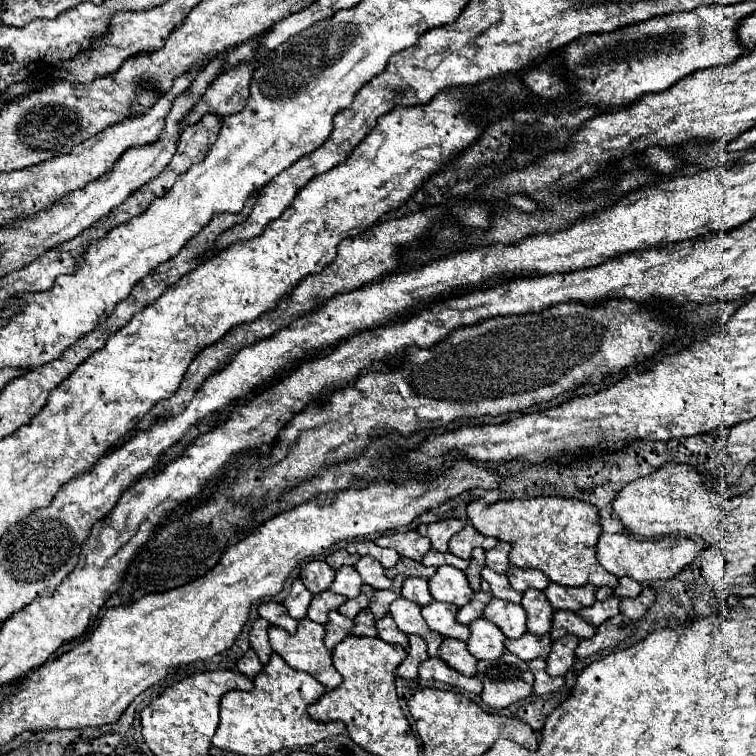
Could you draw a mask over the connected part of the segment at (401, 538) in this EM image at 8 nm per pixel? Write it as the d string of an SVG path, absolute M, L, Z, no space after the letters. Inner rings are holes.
M416 531L382 535L382 537L376 539L376 543L380 547L390 547L390 549L398 551L402 557L408 557L408 559L414 559L414 561L422 561L422 557L432 547L430 541L426 537L422 537L420 533L416 533Z

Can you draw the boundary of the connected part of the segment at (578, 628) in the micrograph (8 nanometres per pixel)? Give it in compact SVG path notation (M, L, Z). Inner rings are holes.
M556 611L550 635L554 639L558 639L558 637L562 637L566 633L572 633L572 635L576 635L580 639L588 639L588 637L594 635L594 631L596 631L596 627L586 623L578 613L574 613L574 611Z

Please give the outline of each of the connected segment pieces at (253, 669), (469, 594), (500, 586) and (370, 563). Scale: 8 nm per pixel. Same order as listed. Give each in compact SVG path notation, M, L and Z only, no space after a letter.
M248 649L248 651L240 657L240 661L236 663L236 667L238 667L240 673L244 673L244 675L250 677L250 679L254 679L256 673L262 671L262 663L258 661L258 657L256 657L256 653L254 653L252 649Z
M450 565L438 567L438 571L434 573L434 577L428 579L428 583L430 583L430 593L434 601L462 607L470 603L470 599L474 597L474 591L470 589L466 575L460 569L454 569Z
M484 567L484 569L482 569L482 579L486 579L486 581L490 583L494 597L498 597L498 599L506 599L506 601L512 601L512 603L520 603L522 593L518 593L518 591L514 591L514 589L510 587L506 575L496 573L494 569Z
M360 557L360 561L354 565L360 573L362 581L374 589L390 589L392 581L384 575L384 567L374 561L374 557Z

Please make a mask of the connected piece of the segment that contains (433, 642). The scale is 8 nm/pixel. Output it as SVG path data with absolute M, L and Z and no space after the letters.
M396 599L392 605L390 605L390 613L396 621L396 625L406 633L414 633L414 635L420 635L426 643L428 643L428 655L430 657L438 657L438 649L442 645L442 637L438 633L434 633L426 621L422 619L420 615L420 605L408 601L408 599Z

